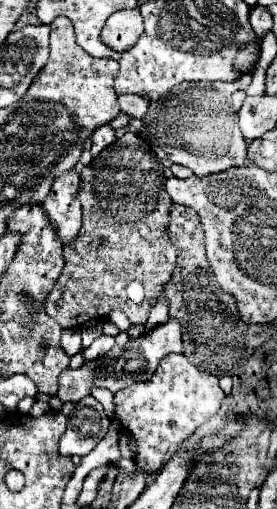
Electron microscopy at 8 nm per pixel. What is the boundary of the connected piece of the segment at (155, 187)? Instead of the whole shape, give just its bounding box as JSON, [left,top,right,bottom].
[43,131,175,327]

